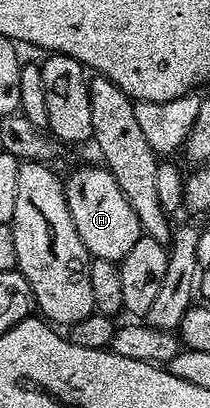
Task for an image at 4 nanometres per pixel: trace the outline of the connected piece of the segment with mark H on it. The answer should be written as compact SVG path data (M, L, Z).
M105 166L98 167L79 168L71 177L66 177L67 205L87 255L97 260L118 262L129 254L133 242L144 235L143 228L113 174Z

